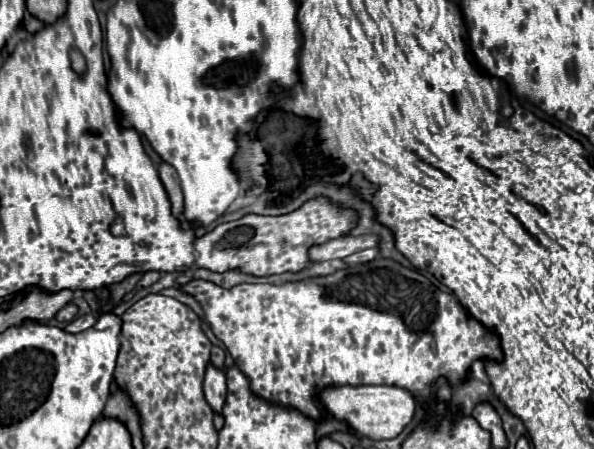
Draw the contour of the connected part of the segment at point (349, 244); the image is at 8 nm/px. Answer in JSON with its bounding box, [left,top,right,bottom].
[309,235,377,261]

